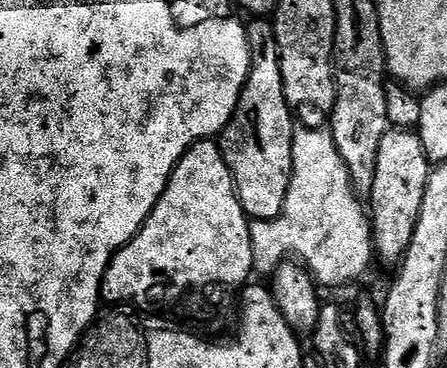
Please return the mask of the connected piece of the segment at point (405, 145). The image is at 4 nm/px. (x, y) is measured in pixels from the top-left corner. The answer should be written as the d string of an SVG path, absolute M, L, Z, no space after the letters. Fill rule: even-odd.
M389 130L382 138L382 146L378 146L378 170L374 174L374 190L370 197L370 223L374 252L391 266L399 265L410 246L410 238L414 238L414 226L418 222L418 214L422 210L422 194L426 194L426 182L430 171L430 163L423 152L422 142L412 130Z

